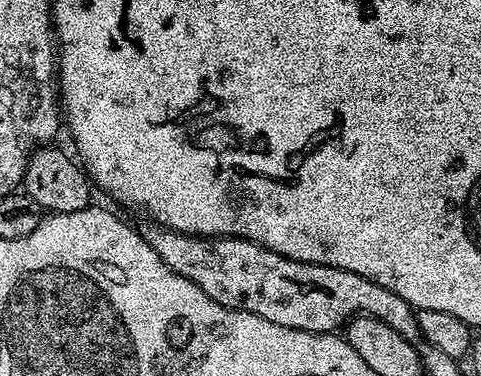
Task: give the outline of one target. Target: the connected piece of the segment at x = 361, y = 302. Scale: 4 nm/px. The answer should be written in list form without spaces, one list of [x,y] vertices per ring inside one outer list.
[[[155,222],[147,226],[149,228],[143,229],[144,237],[154,246],[158,258],[162,258],[170,270],[182,274],[182,278],[190,278],[198,290],[210,294],[210,298],[222,306],[258,314],[258,318],[266,318],[266,322],[275,322],[277,326],[311,332],[336,332],[354,316],[373,316],[398,330],[406,342],[421,343],[417,309],[408,304],[406,298],[394,294],[394,290],[386,290],[386,286],[378,286],[378,282],[362,278],[362,274],[291,260],[237,236],[184,236]]]

